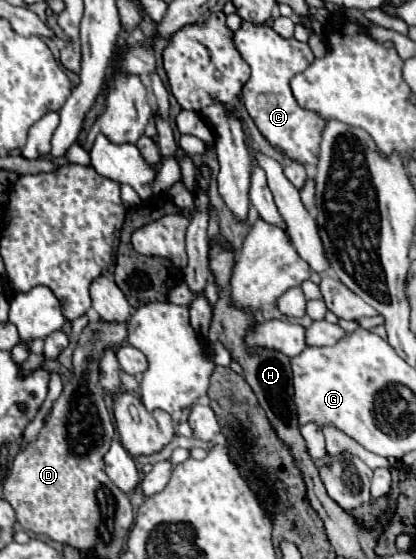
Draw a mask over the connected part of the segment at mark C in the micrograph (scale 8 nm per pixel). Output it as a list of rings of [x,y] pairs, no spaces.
[[[243,22],[241,28],[233,34],[233,44],[251,68],[251,76],[241,90],[241,102],[245,104],[259,132],[269,140],[273,148],[279,148],[291,160],[297,160],[301,164],[317,164],[325,120],[321,120],[321,116],[317,116],[315,112],[301,108],[297,100],[293,100],[289,88],[289,80],[313,62],[315,56],[311,48],[293,38],[281,38],[273,28],[255,26],[249,22]]]

